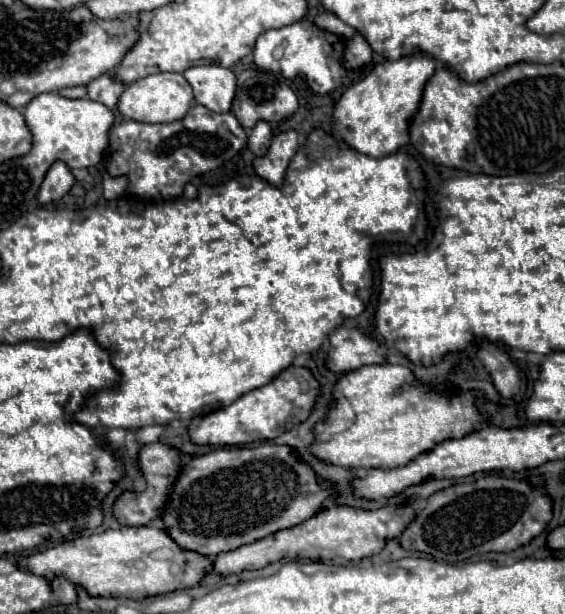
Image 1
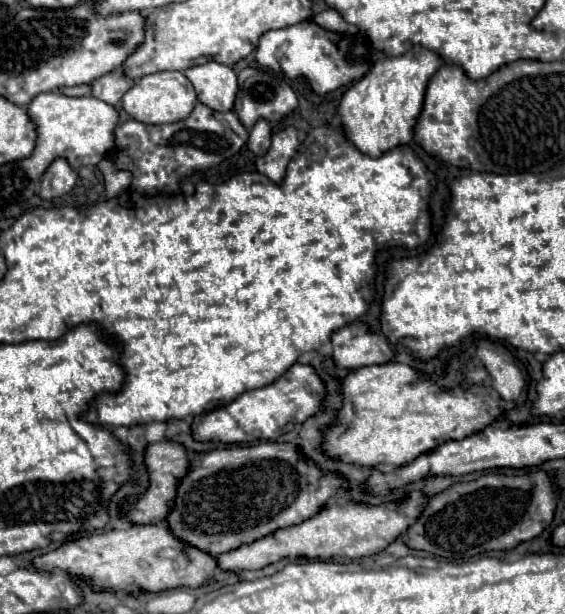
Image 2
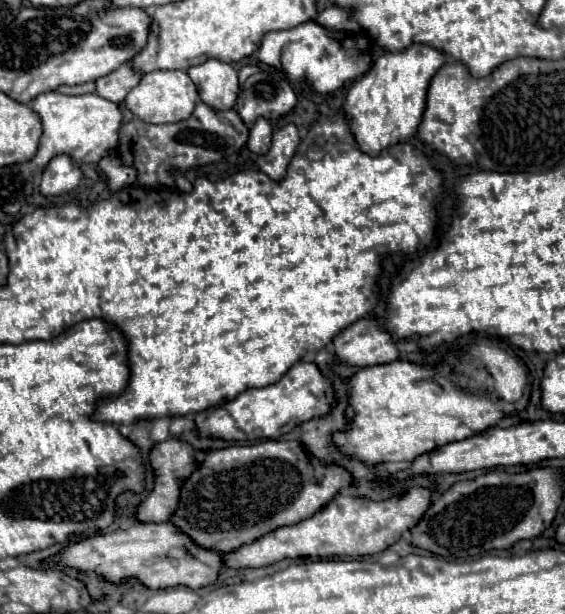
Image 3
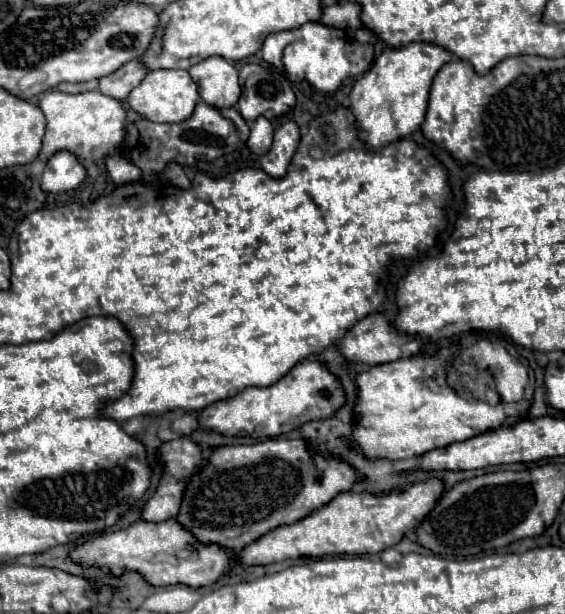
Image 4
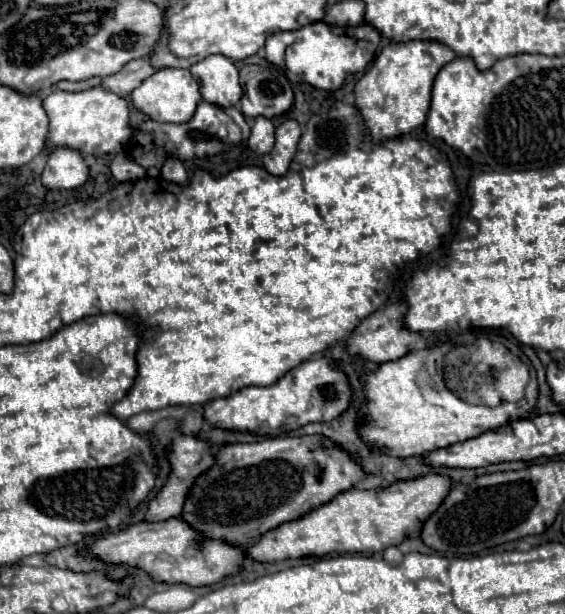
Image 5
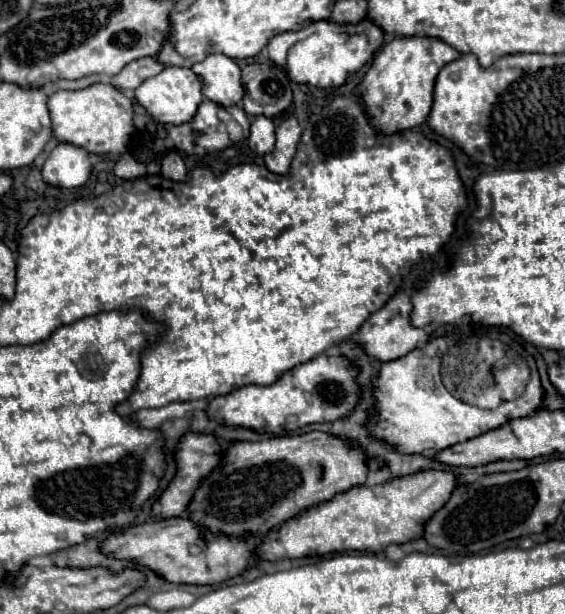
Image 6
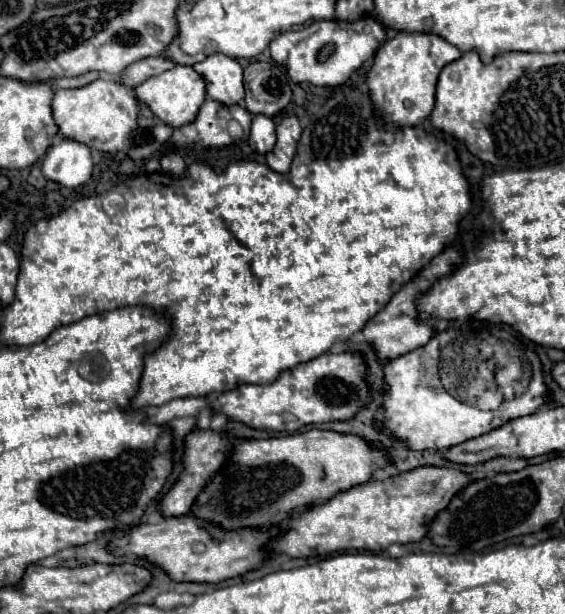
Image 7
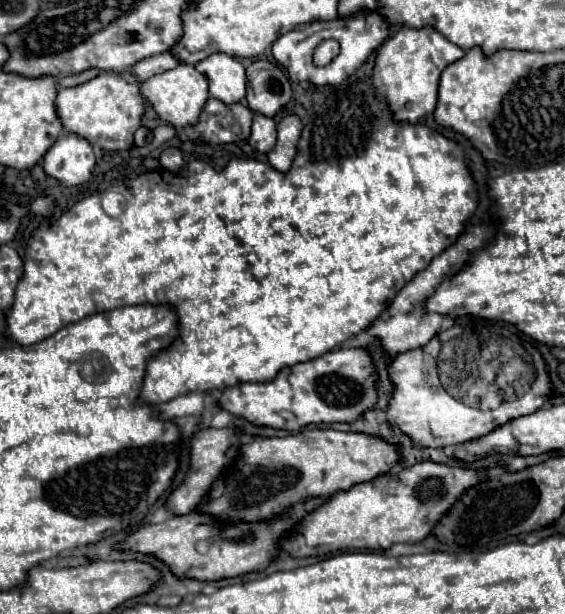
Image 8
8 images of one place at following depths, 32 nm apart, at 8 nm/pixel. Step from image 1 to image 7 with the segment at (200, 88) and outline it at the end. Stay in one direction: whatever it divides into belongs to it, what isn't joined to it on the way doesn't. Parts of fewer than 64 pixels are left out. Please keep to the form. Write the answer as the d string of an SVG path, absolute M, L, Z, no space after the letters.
M212 54L194 64L196 72L206 80L206 94L226 106L244 100L244 70L238 60L226 54Z

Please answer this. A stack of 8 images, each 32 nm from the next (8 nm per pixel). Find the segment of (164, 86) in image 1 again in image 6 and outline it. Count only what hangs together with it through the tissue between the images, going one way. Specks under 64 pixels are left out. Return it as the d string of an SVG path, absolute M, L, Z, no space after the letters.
M170 66L164 72L160 72L158 76L152 76L148 80L144 80L144 84L140 84L134 90L134 100L138 104L142 104L154 120L162 122L162 124L186 124L192 120L192 116L196 116L196 108L202 104L204 94L202 94L202 82L200 78L190 70L190 68L180 68L180 66Z

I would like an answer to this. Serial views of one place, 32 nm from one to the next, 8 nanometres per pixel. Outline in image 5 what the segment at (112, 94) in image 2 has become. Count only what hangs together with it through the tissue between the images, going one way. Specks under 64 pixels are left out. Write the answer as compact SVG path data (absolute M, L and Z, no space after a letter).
M138 58L128 62L118 74L112 74L108 78L104 78L104 88L120 94L120 96L128 96L134 88L138 88L148 76L152 76L154 72L158 72L160 68L152 66L150 58Z

